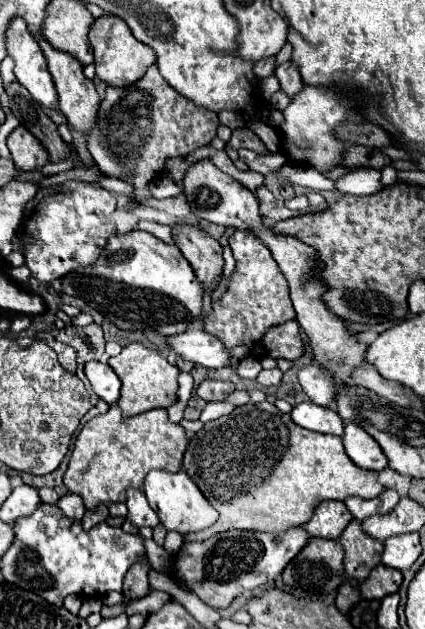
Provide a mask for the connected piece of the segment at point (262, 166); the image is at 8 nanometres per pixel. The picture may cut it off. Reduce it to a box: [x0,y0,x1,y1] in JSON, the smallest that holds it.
[238,148,286,174]

